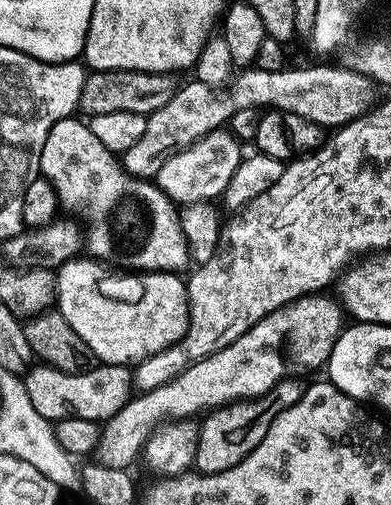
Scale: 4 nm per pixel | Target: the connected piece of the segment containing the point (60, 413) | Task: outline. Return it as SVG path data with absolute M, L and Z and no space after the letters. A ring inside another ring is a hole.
M101 363L87 373L63 373L54 367L33 365L24 372L23 380L36 412L52 421L66 418L67 412L84 419L108 421L123 409L131 393L130 368L119 363Z

